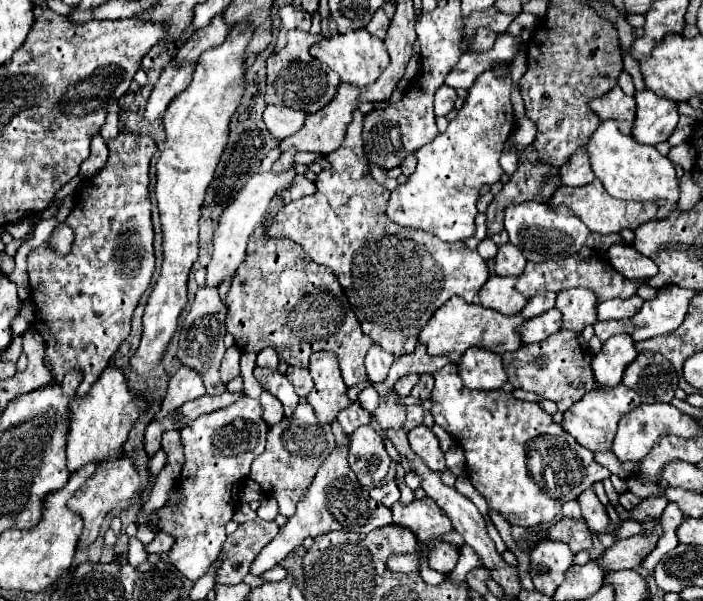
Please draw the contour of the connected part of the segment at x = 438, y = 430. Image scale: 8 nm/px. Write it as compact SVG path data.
M434 424L432 430L436 437L438 437L441 450L445 453L454 443L453 438L437 424Z

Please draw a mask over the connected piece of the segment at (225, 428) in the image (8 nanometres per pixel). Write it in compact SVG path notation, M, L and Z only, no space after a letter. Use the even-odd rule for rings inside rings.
M244 397L244 401L214 413L200 415L192 425L188 423L180 429L186 461L178 487L184 501L176 509L162 507L158 511L158 527L176 537L168 555L176 569L188 579L200 579L208 565L220 555L226 541L224 525L232 519L238 503L238 497L234 497L236 485L248 477L252 461L264 451L266 433L268 425L262 419L262 405L252 397Z

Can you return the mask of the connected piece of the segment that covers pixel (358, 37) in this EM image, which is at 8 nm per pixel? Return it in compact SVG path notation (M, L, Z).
M356 29L356 31L348 31L348 33L338 33L330 39L324 39L322 43L316 43L310 47L310 53L320 59L322 63L326 63L332 71L336 71L340 75L342 81L350 83L350 85L370 85L374 83L382 69L388 67L390 57L388 51L384 47L384 41L378 37L372 37L366 29Z

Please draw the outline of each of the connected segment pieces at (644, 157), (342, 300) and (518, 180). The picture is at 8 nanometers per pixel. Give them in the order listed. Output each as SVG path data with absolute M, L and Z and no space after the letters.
M602 121L600 127L594 131L594 137L590 137L586 149L590 155L594 175L602 181L602 185L612 197L628 201L680 201L680 187L674 163L668 157L660 155L656 147L636 143L630 135L620 133L616 121Z
M296 175L294 185L290 189L284 189L284 193L278 193L276 201L272 201L272 213L270 213L268 221L264 221L264 225L260 225L260 229L256 229L256 233L250 237L248 249L246 249L246 259L238 267L232 287L224 299L224 303L228 307L226 329L234 335L234 341L240 347L240 351L260 353L264 347L274 347L278 351L278 357L284 359L288 365L308 367L308 359L314 351L322 351L322 349L332 351L332 353L336 353L336 357L340 361L344 383L348 387L352 387L360 381L366 381L364 357L372 345L372 339L362 333L360 321L354 315L344 289L340 287L338 279L334 277L334 273L328 267L320 267L320 265L312 263L310 257L304 253L304 249L300 249L300 245L296 245L294 241L266 239L266 227L272 225L278 209L288 205L294 199L300 199L300 197L312 195L312 193L316 193L314 183L308 181L304 175Z
M534 145L524 147L524 151L518 153L518 157L520 157L520 163L518 163L516 173L510 177L508 183L504 183L502 191L500 191L498 195L494 195L494 201L490 203L490 207L488 207L488 211L486 211L486 217L488 217L488 221L486 221L486 223L488 223L488 235L502 231L502 227L504 227L504 225L502 225L502 219L504 219L502 211L504 211L510 203L522 203L522 201L546 203L546 201L554 195L554 191L562 185L562 181L560 181L560 169L554 167L554 165L542 165L540 159L538 159L538 151L534 149Z

